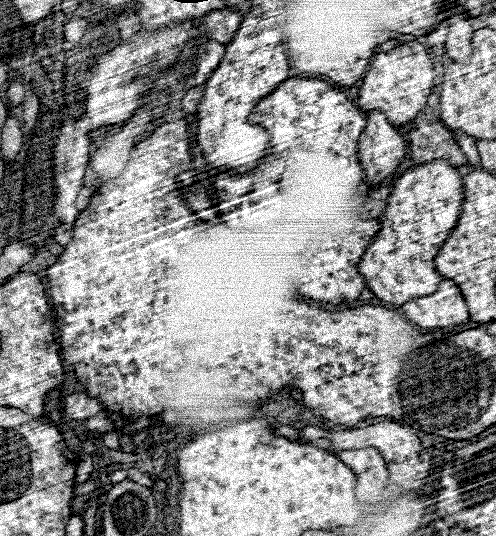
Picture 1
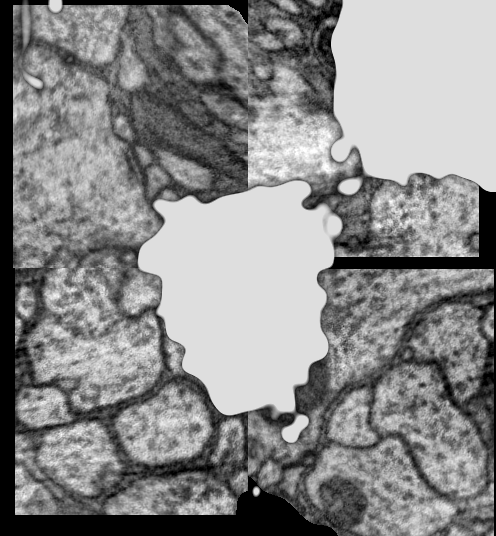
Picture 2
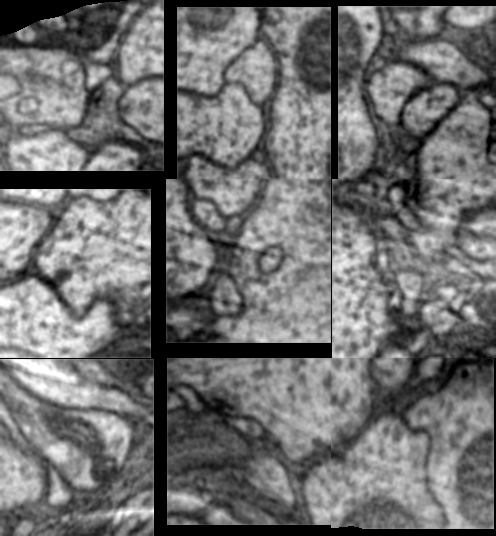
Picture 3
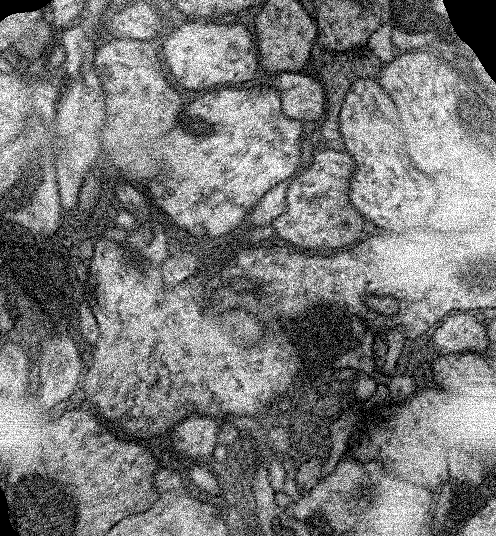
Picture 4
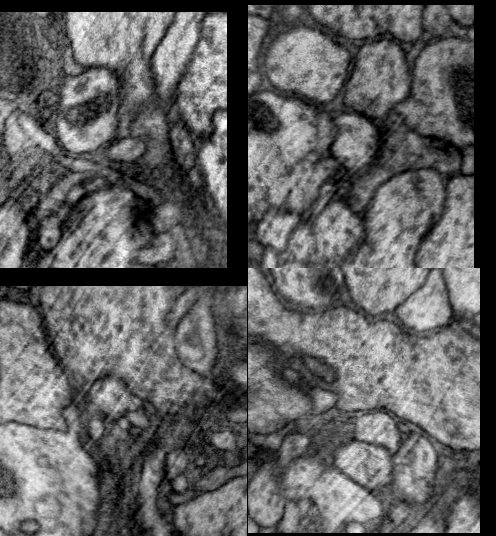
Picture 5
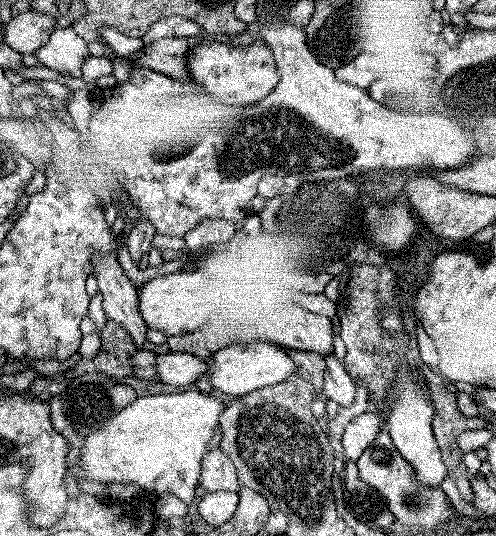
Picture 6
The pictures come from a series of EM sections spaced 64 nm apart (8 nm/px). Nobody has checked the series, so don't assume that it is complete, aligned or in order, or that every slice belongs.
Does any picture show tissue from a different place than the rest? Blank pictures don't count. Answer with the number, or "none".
6

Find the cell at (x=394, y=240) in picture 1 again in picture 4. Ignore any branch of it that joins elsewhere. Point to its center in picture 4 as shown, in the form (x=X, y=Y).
(x=393, y=193)

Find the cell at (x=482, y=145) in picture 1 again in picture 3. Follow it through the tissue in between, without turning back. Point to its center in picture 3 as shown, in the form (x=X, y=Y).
(x=104, y=52)

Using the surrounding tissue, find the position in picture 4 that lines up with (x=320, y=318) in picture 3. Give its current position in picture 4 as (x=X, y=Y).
(x=197, y=358)

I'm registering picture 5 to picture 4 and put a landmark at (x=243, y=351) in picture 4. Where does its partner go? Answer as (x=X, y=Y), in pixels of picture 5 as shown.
(x=182, y=365)

